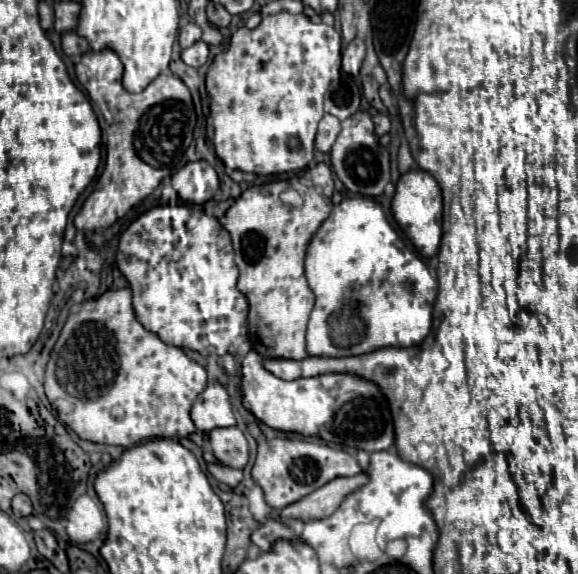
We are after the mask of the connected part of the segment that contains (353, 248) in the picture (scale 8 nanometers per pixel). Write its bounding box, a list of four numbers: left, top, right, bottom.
[306,196,438,356]

